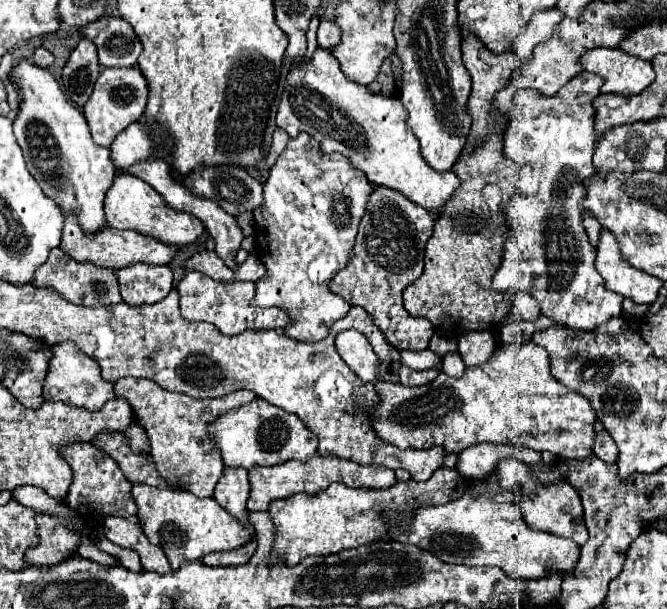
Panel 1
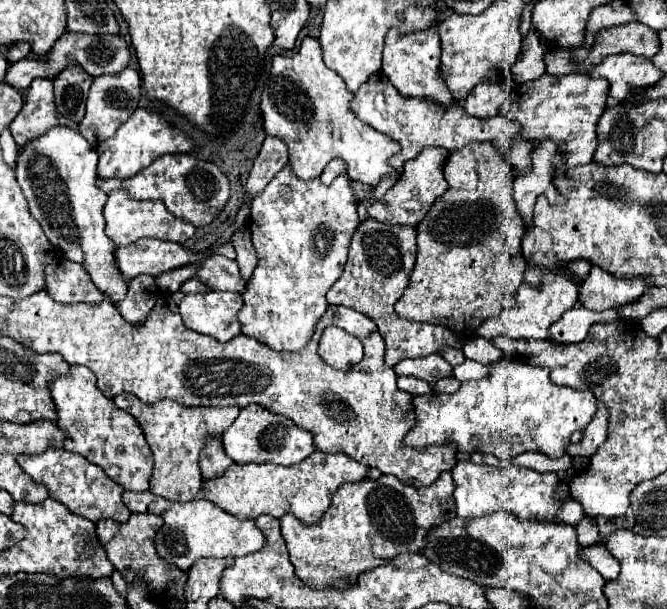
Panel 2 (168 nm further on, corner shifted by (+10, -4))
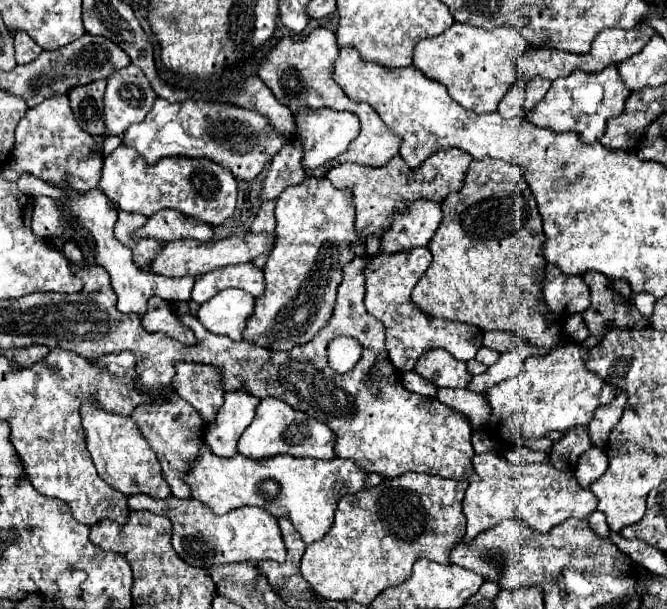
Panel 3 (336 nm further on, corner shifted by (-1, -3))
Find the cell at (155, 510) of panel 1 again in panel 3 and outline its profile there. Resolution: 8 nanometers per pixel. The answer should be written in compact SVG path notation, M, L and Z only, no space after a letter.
M132 495L128 497L130 511L152 511L158 515L166 515L172 521L172 547L182 561L194 567L212 567L220 563L238 563L238 561L264 561L272 559L284 563L286 547L282 541L282 533L274 515L260 507L240 507L232 509L226 515L212 515L202 503L194 499L152 499L148 495Z

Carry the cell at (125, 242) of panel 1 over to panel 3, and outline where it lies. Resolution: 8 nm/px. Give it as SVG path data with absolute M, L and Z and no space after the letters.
M244 233L240 237L232 235L220 241L196 241L196 239L180 239L180 241L170 241L164 245L164 249L156 255L154 263L150 265L152 273L158 275L166 275L166 277L198 277L204 275L208 271L214 271L218 267L226 267L226 265L238 265L238 263L250 263L252 259L268 253L274 249L276 243L276 235L268 235L268 233Z

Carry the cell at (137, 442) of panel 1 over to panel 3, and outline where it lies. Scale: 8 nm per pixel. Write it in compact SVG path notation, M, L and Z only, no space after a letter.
M84 403L82 427L86 431L86 445L98 469L98 475L108 485L112 485L116 491L124 495L144 493L154 499L166 499L170 495L170 487L160 475L160 463L154 451L148 447L148 441L140 435L140 431L136 431L136 425L130 417L118 417L94 407L92 403Z

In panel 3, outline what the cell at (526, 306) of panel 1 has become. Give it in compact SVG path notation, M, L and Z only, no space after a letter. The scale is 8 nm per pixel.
M546 265L544 277L544 299L552 309L548 323L564 321L574 313L582 313L590 307L590 291L582 277L564 275L558 267Z

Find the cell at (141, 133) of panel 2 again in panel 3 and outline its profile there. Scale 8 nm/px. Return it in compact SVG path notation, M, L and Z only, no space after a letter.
M156 99L146 119L126 129L122 143L134 147L150 165L154 165L164 157L176 155L196 159L206 157L230 169L236 179L252 181L262 173L264 165L270 163L286 143L290 143L290 139L280 135L264 115L230 103L214 103L214 101L168 103L166 99Z

